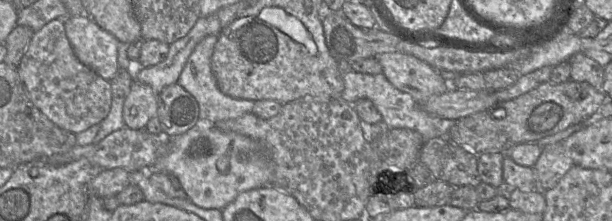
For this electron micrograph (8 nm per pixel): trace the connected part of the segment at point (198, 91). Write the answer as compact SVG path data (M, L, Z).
M209 35L195 47L177 81L198 103L199 116L196 125L215 126L217 122L236 119L244 114L251 113L254 106L253 101L226 96L218 88L211 68L211 57L217 40L218 35Z

